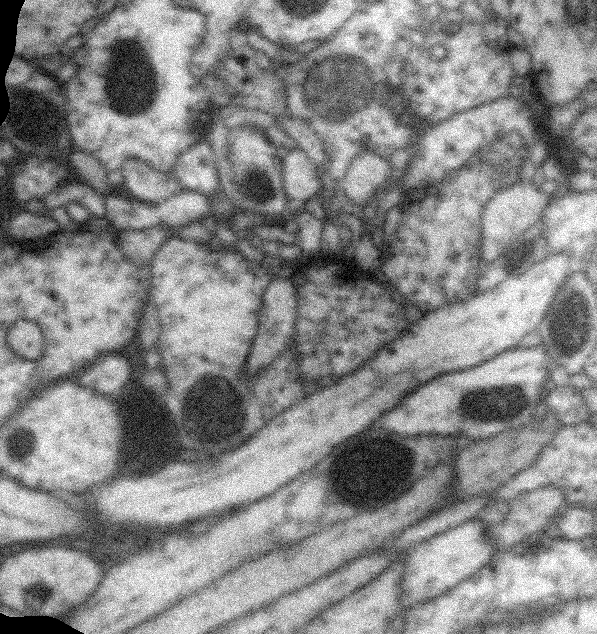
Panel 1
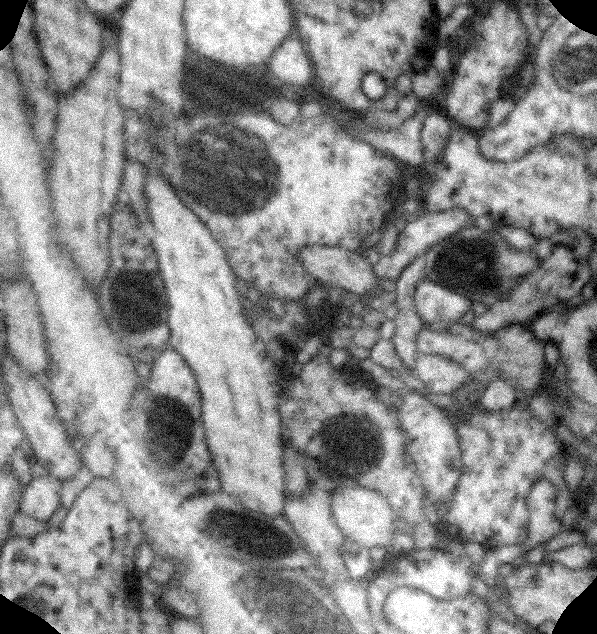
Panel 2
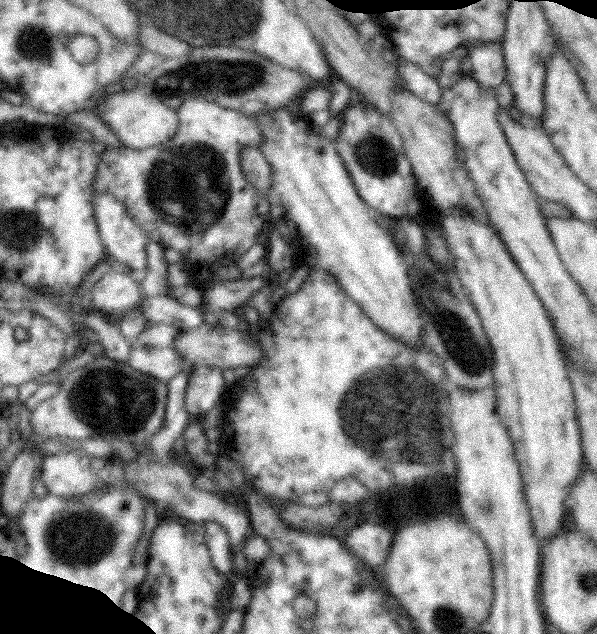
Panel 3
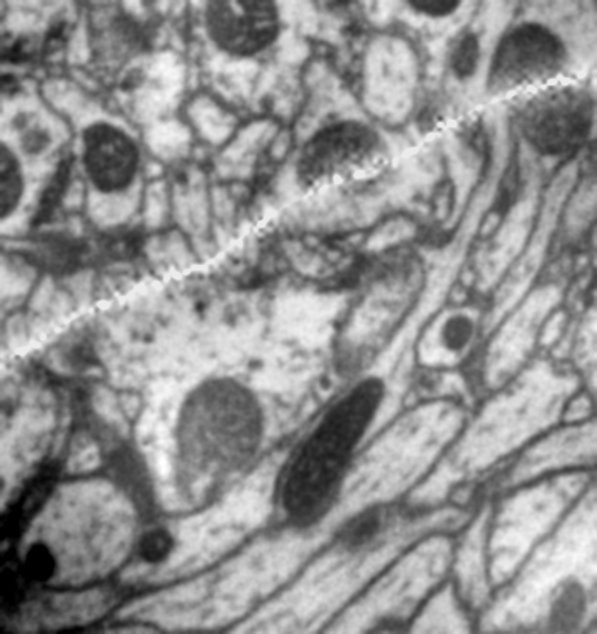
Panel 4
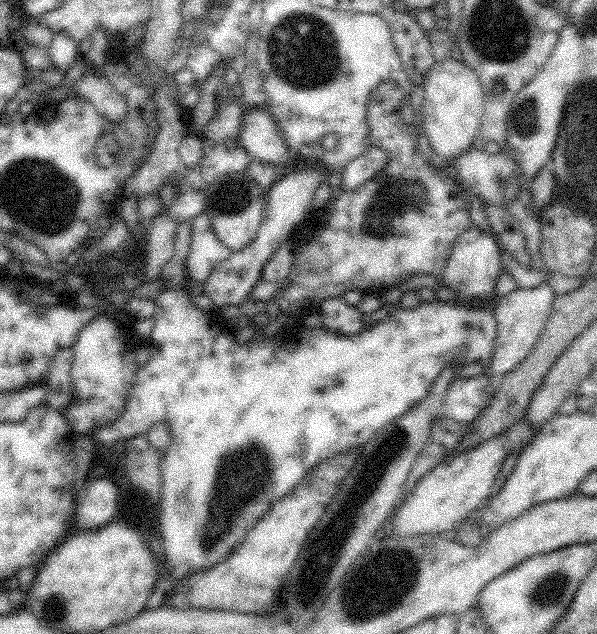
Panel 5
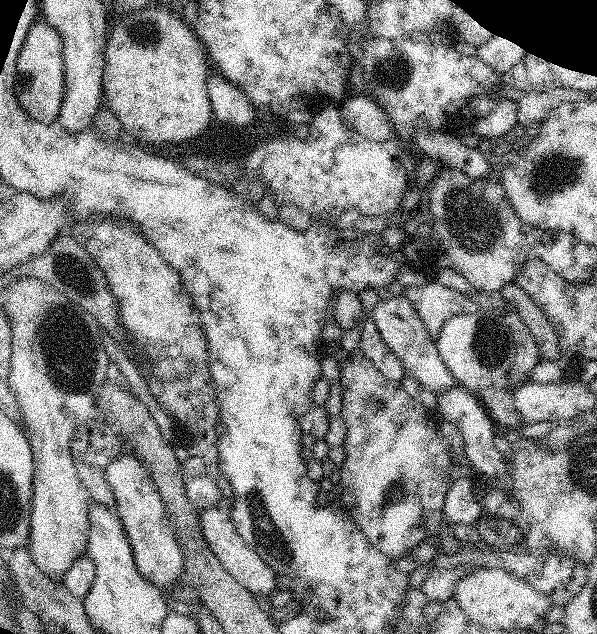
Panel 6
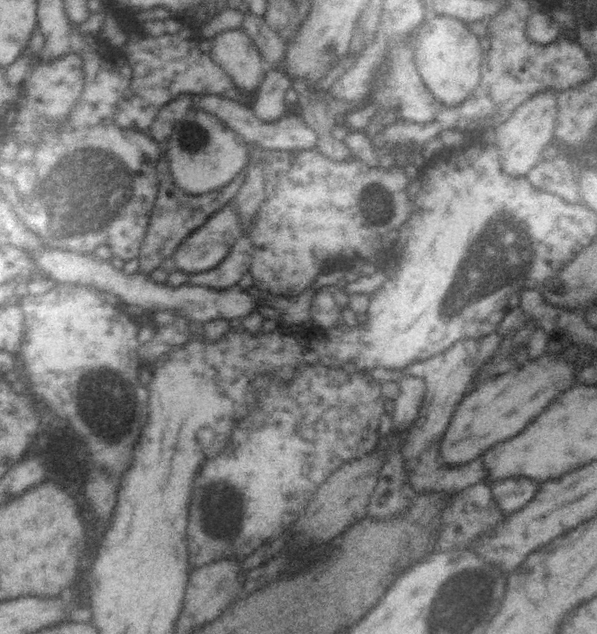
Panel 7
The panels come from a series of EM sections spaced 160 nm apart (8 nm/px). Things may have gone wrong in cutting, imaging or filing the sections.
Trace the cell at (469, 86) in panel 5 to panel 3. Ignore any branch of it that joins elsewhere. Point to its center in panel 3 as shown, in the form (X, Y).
(141, 121)

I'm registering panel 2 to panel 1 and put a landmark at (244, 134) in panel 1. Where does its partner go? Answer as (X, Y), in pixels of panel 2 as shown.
(495, 264)

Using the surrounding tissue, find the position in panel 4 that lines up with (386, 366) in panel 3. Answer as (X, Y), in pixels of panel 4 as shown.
(258, 402)

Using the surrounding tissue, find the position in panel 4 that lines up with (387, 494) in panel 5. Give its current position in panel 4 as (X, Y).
(368, 442)

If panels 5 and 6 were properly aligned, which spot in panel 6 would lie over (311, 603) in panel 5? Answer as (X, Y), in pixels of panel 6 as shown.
(75, 278)

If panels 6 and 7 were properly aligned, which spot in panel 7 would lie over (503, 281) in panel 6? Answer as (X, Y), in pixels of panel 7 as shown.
(136, 148)

